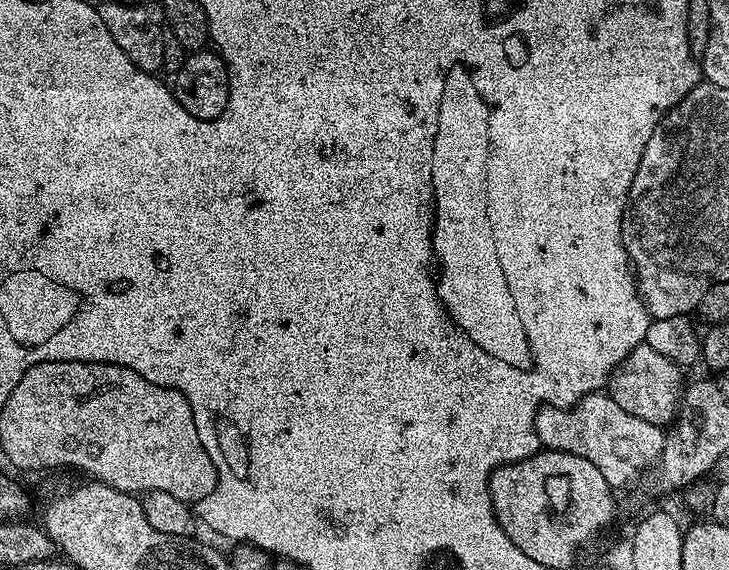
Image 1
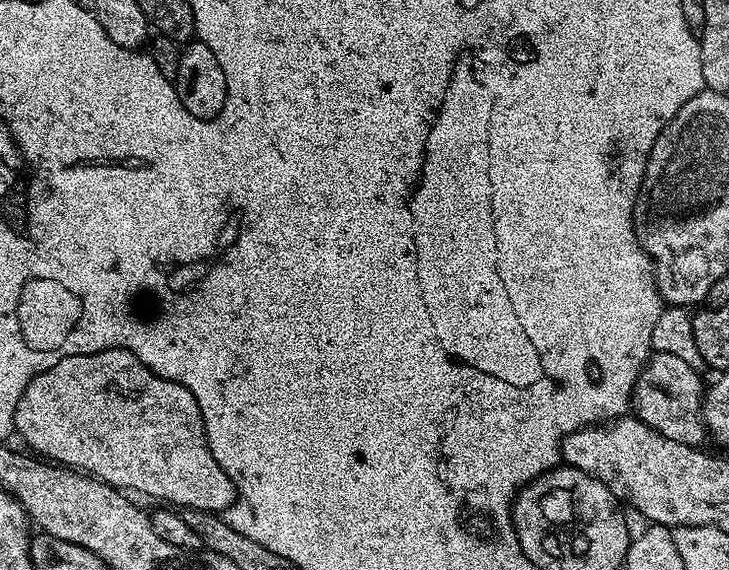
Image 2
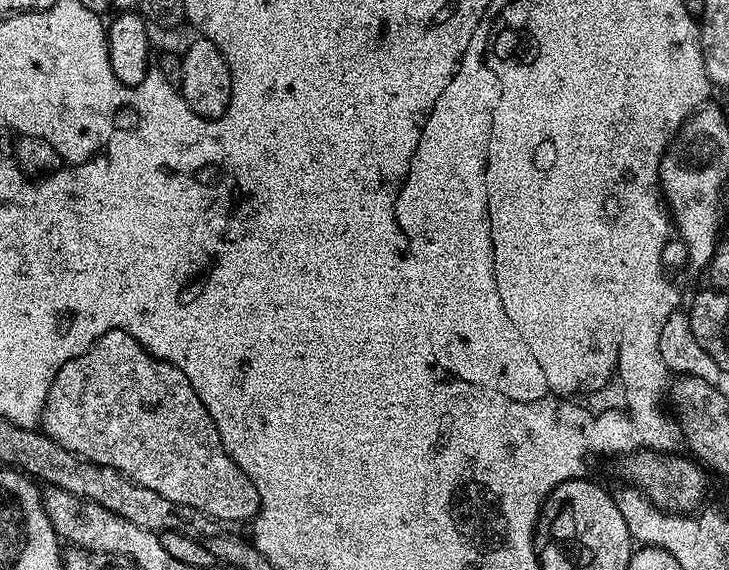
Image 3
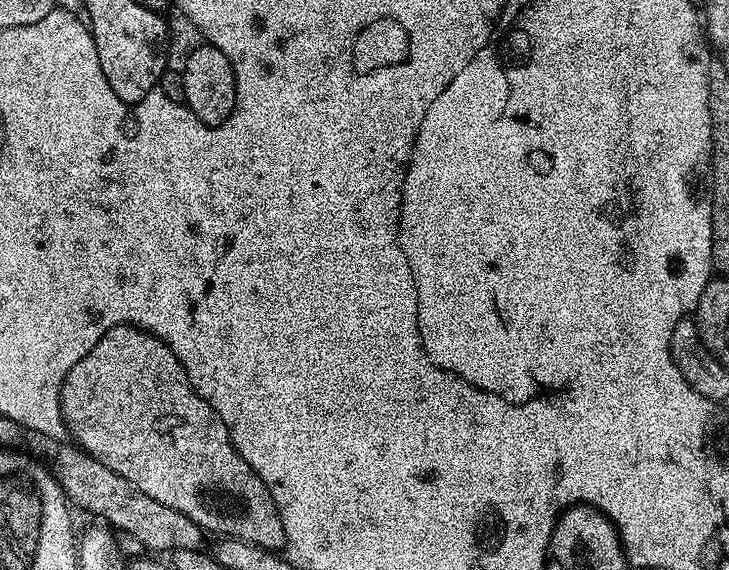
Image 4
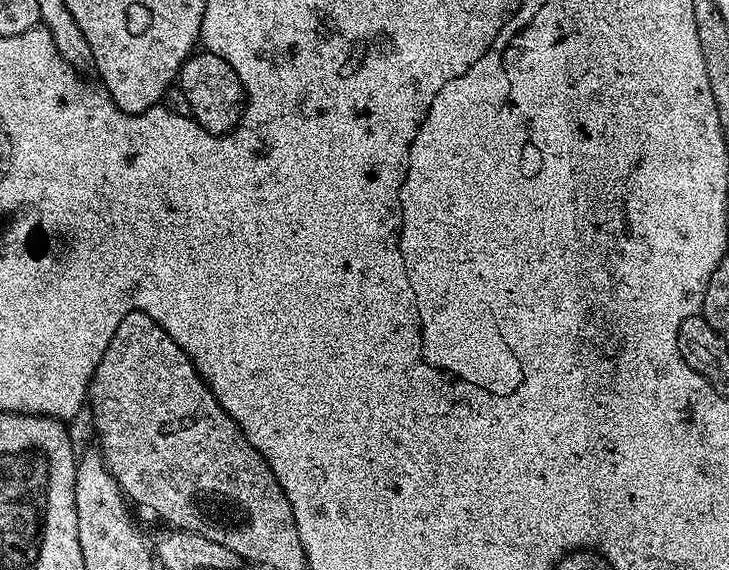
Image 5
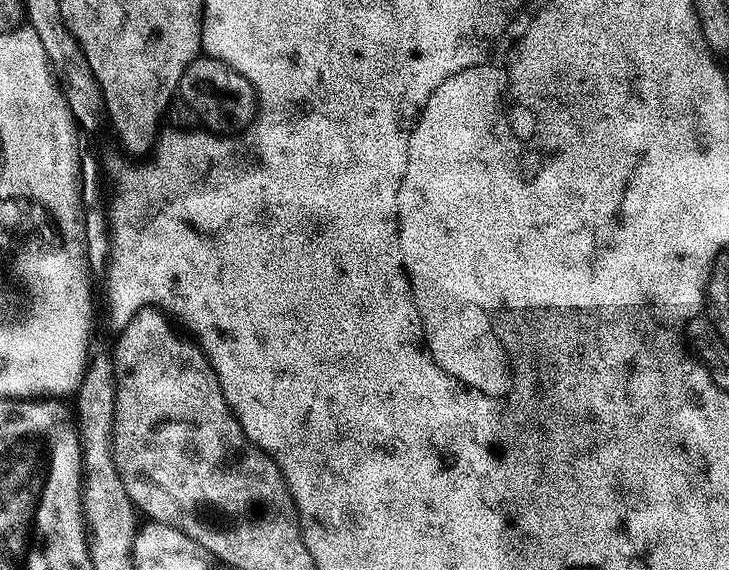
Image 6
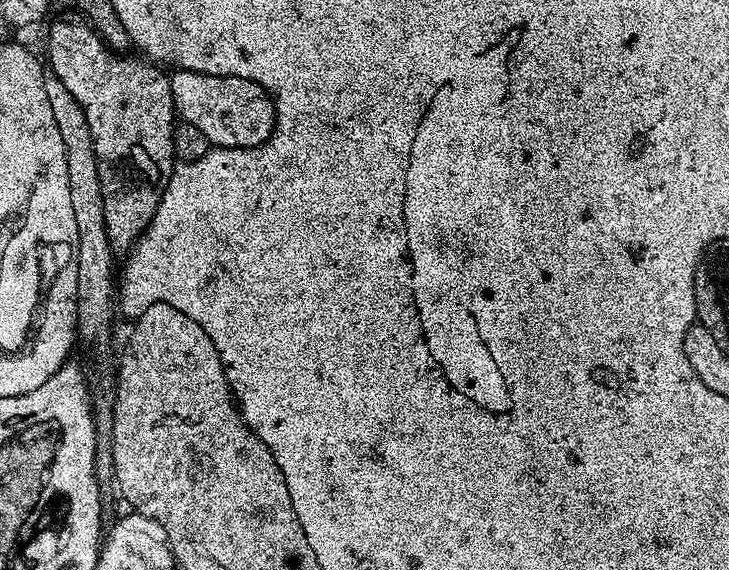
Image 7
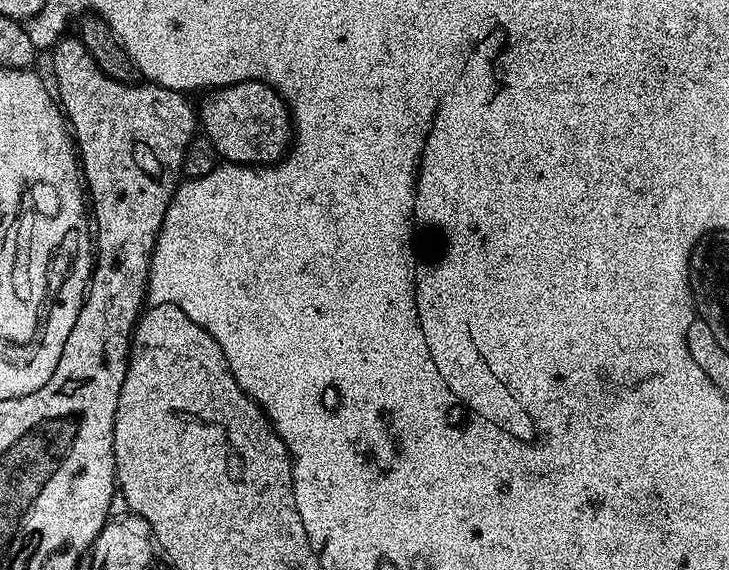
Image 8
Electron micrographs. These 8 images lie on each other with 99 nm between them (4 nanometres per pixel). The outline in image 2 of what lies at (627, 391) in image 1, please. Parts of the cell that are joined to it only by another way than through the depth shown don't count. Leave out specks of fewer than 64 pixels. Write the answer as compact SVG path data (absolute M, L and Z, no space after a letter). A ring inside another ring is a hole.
M657 352L649 356L631 393L631 411L635 419L674 442L703 445L703 440L706 440L703 414L706 380L700 375L697 369L686 366L682 358L674 358L674 354Z

